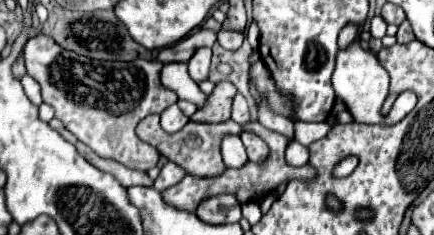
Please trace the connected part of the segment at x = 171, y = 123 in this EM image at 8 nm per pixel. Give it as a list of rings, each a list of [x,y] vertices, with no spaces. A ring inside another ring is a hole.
[[[177,104],[169,106],[163,114],[161,114],[161,126],[165,132],[173,134],[173,132],[179,132],[179,128],[183,128],[185,124],[189,122],[189,118],[181,112],[181,108]]]

